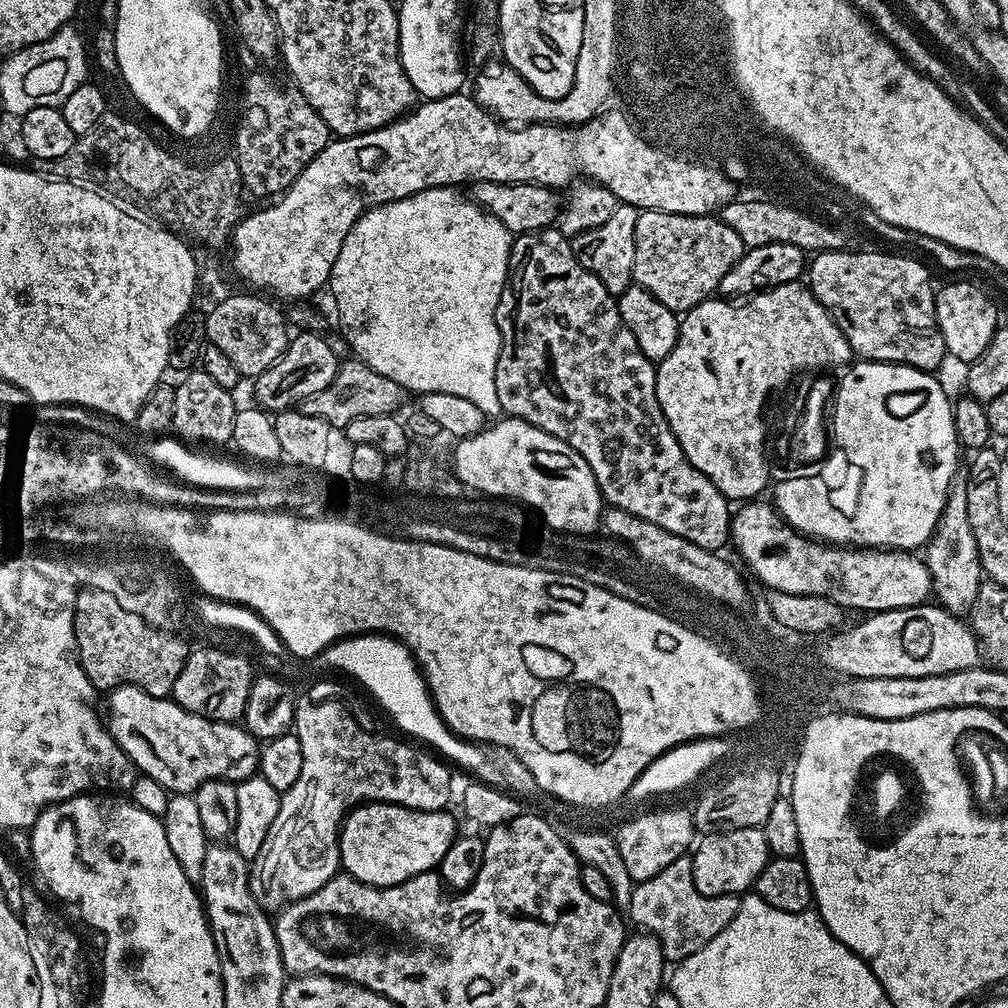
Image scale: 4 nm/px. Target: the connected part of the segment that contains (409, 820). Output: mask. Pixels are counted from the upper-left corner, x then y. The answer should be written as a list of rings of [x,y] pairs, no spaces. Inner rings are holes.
[[[369,802],[352,809],[340,830],[340,862],[347,875],[372,884],[376,888],[389,888],[401,884],[423,872],[439,869],[443,855],[458,836],[456,820],[451,811],[418,812],[414,808],[403,808],[400,804]]]

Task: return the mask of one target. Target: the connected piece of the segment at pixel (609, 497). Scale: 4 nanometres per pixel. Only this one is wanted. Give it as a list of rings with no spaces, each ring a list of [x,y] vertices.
[[[551,226],[538,229],[537,232],[522,233],[513,239],[508,263],[508,280],[504,283],[504,293],[496,311],[496,324],[500,327],[500,353],[494,374],[494,386],[498,386],[501,413],[524,420],[538,430],[546,430],[546,434],[564,440],[574,451],[582,454],[582,458],[586,458],[586,466],[590,466],[598,482],[600,493],[611,507],[630,510],[630,514],[638,514],[638,518],[646,518],[646,522],[654,522],[654,526],[662,526],[662,530],[670,530],[670,534],[678,534],[678,538],[686,538],[686,542],[694,542],[694,546],[702,546],[711,552],[720,552],[723,544],[729,543],[732,535],[733,509],[718,490],[718,486],[714,486],[714,482],[710,482],[706,474],[697,470],[686,458],[682,446],[678,446],[678,438],[674,438],[658,402],[657,365],[648,360],[646,354],[642,354],[638,342],[634,342],[634,334],[630,334],[626,322],[622,322],[617,297],[611,296],[606,286],[602,286],[602,282],[598,282],[598,278],[594,278],[594,274],[590,274],[590,270],[586,270],[582,262],[578,262],[571,239],[562,235],[559,227]]]

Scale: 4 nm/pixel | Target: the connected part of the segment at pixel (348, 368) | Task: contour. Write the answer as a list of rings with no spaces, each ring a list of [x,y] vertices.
[[[359,358],[344,360],[340,369],[336,371],[334,382],[326,386],[318,394],[314,394],[309,400],[300,401],[299,411],[310,414],[314,418],[322,418],[334,430],[343,430],[354,418],[366,418],[374,414],[386,414],[387,416],[401,411],[400,403],[406,397],[405,389],[398,386],[390,378],[378,374],[370,366],[366,366]]]

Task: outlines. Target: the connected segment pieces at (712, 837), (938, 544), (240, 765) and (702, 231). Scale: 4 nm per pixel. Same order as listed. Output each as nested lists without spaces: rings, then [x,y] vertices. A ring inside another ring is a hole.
[[[763,827],[714,832],[701,840],[704,841],[701,844],[699,841],[691,853],[692,873],[694,886],[698,886],[698,890],[702,890],[702,894],[707,896],[747,893],[770,859]]]
[[[967,479],[953,480],[952,491],[948,493],[948,505],[944,508],[940,524],[936,527],[936,533],[928,541],[926,551],[922,556],[930,570],[933,595],[937,603],[952,615],[959,616],[971,611],[984,578],[978,558],[978,546],[970,530],[970,514],[966,514],[967,489]]]
[[[119,684],[117,688],[111,689],[107,693],[108,696],[108,716],[106,712],[106,727],[108,733],[114,738],[114,742],[118,742],[118,746],[123,752],[128,755],[132,760],[132,764],[136,768],[137,773],[154,778],[154,782],[158,782],[169,794],[192,794],[196,789],[203,786],[207,780],[227,780],[229,782],[239,782],[257,775],[260,767],[260,749],[262,747],[261,741],[257,740],[255,736],[251,736],[247,728],[241,726],[236,722],[229,722],[227,720],[211,720],[205,716],[199,716],[194,714],[190,710],[186,710],[177,704],[175,700],[171,698],[165,698],[162,696],[151,696],[146,694],[146,690],[142,690],[138,686],[133,684]]]
[[[644,210],[638,218],[634,234],[632,279],[639,287],[654,294],[654,298],[658,298],[662,306],[674,313],[683,314],[709,299],[719,289],[722,278],[726,278],[729,270],[740,261],[740,255],[745,250],[742,238],[738,238],[738,234],[734,234],[734,230],[723,224],[715,215],[687,216],[677,212]]]

